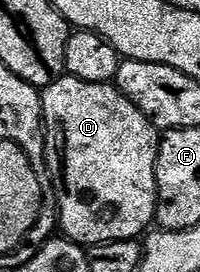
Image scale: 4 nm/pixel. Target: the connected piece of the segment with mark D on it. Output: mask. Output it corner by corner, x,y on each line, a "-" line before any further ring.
70,75
59,77
42,90
46,175
55,190
57,225
62,236
76,245
90,247
110,241
134,241
152,228
157,204
155,164
160,130
114,84
89,83

